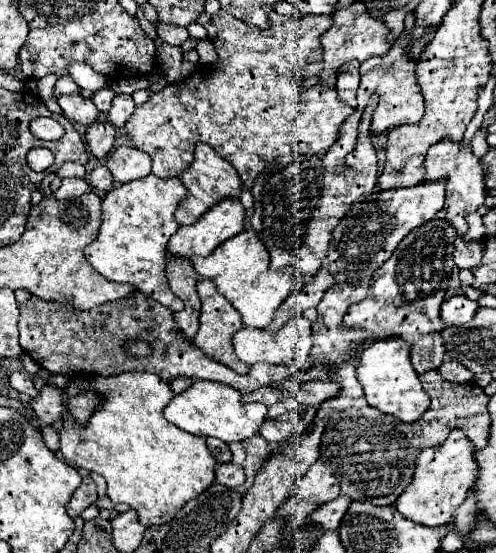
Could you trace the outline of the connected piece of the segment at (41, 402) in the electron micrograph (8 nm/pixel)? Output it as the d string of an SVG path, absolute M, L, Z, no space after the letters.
M44 386L44 388L40 390L40 394L30 402L34 414L36 414L42 422L54 424L56 420L62 418L64 406L62 406L60 394L62 394L62 390L54 388L54 386Z

